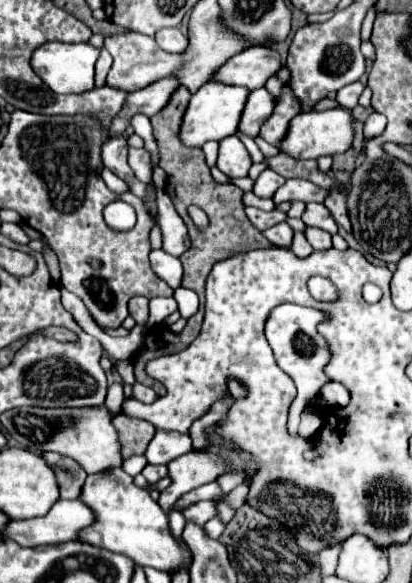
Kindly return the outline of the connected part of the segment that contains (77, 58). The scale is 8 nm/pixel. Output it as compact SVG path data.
M45 43L39 49L35 49L31 65L33 71L43 79L43 83L53 89L55 93L83 93L93 87L93 75L95 75L95 61L99 59L101 49L89 45L89 43Z

